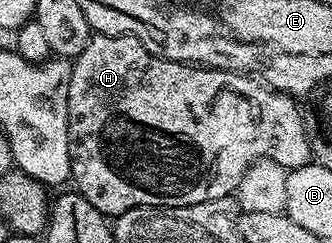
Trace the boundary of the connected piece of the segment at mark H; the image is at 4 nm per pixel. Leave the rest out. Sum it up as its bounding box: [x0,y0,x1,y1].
[67,33,313,219]

